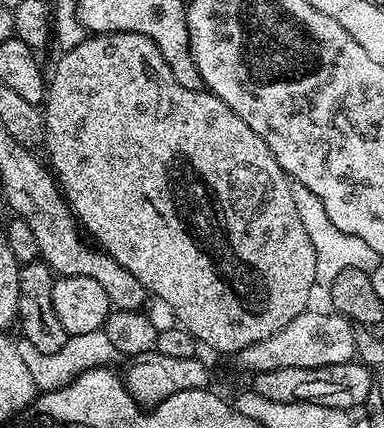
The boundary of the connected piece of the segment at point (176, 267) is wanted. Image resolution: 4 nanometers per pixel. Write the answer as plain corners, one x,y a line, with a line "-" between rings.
111,32
87,38
74,48
67,48
61,53
54,73
49,73
46,99
44,101
45,143
44,151
50,155
49,167
57,179
58,187
70,205
77,223
94,235
93,243
101,251
107,252
124,270
128,270
146,288
151,297
163,300
174,311
173,318
181,327
186,328
199,345
207,344
214,352
230,352
237,354
252,342
260,342
264,338
272,338
296,314
307,311
311,307
310,291
316,288
316,250
312,250
312,238
308,238
308,230
304,230
304,222
300,222
300,214
296,214
296,202
292,202
291,179
276,162
272,150
236,114
209,90
188,90
188,86
180,86
176,78
172,78
172,70
168,62
160,54
160,50
147,38
135,32

